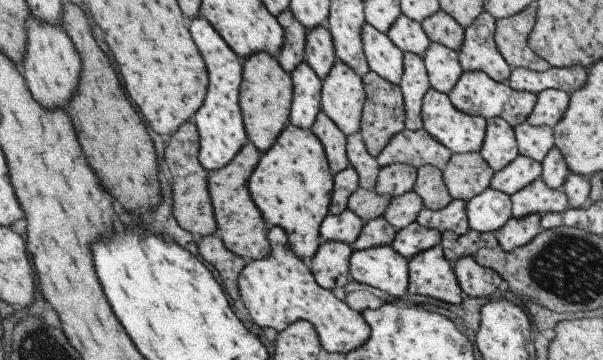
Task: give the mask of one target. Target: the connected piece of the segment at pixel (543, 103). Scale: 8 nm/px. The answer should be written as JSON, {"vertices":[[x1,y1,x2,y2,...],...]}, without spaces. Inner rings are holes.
{"vertices":[[548,89,538,93,536,98,535,109,526,121,531,126,547,125,553,128,567,112,570,96,563,90]]}

